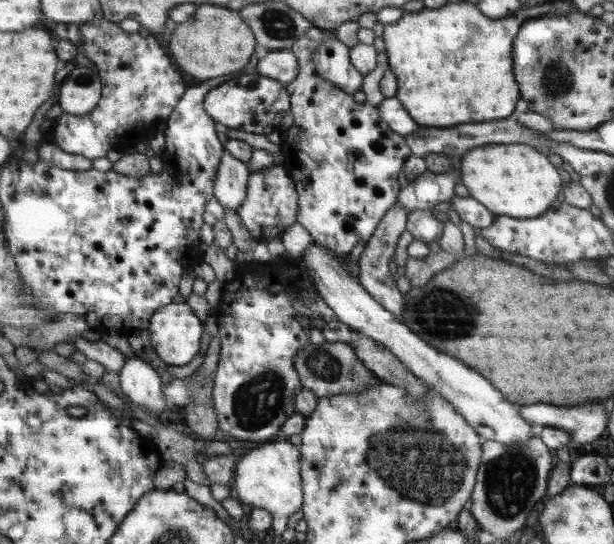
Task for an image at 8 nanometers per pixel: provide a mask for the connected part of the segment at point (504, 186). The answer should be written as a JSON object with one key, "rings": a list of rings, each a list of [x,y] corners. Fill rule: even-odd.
{"rings":[[[529,144],[485,145],[464,153],[460,161],[460,182],[469,190],[469,196],[491,213],[533,219],[551,208],[557,199],[563,181],[545,154]]]}

